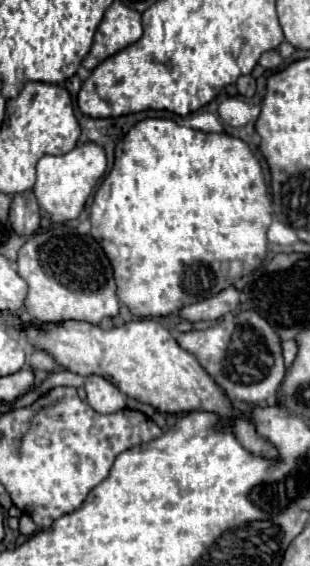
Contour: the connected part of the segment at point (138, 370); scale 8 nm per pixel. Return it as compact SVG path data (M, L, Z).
M79 320L31 322L21 330L21 336L25 336L37 350L53 356L59 366L79 376L103 376L129 398L151 404L159 412L177 414L191 410L217 410L223 418L235 418L237 422L231 430L249 452L267 458L277 458L275 448L261 440L255 432L255 426L231 406L231 400L201 368L197 358L183 350L175 342L171 332L157 320L133 320L111 330L103 330L95 324Z

